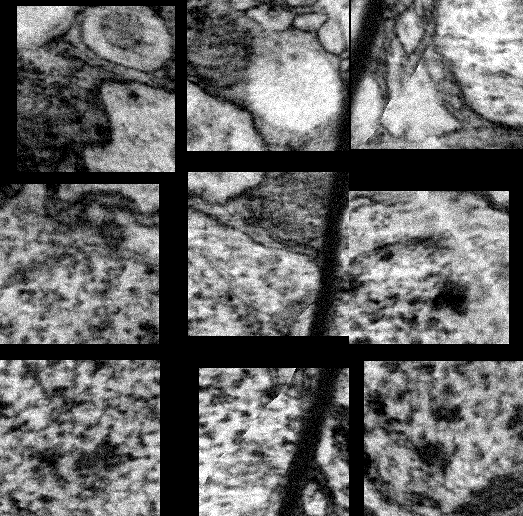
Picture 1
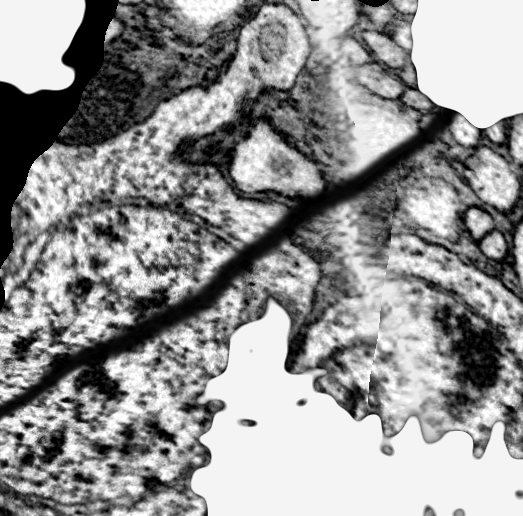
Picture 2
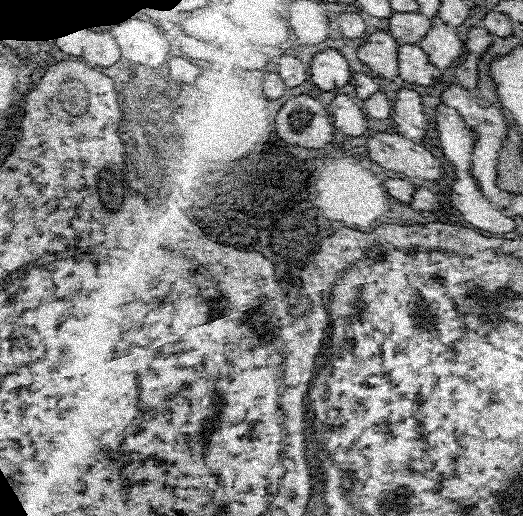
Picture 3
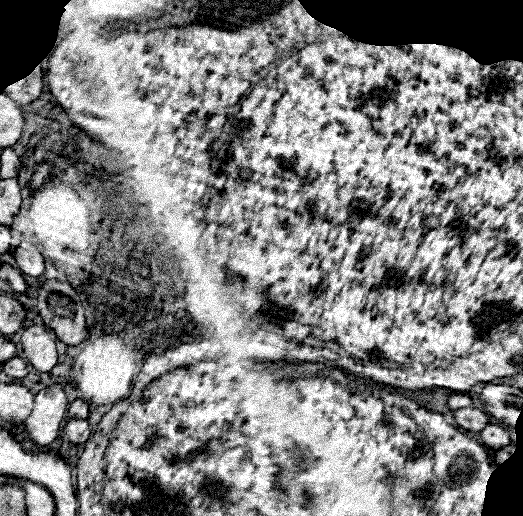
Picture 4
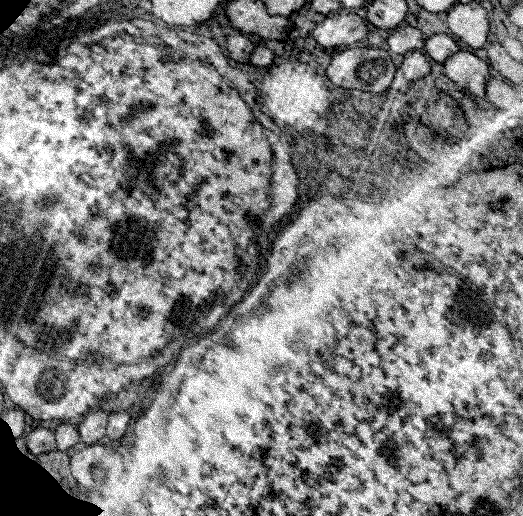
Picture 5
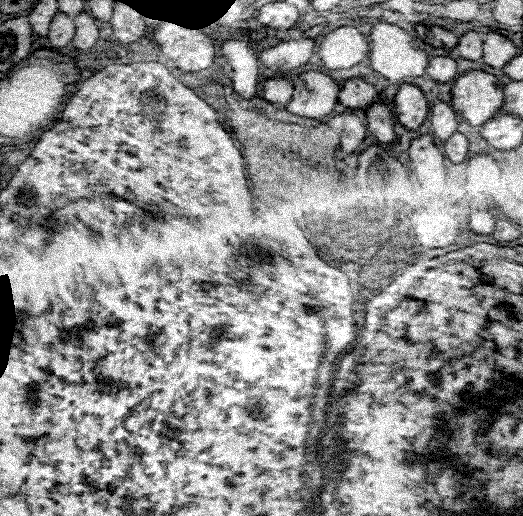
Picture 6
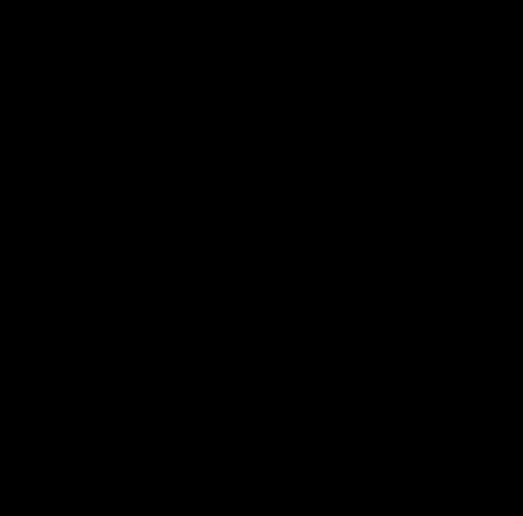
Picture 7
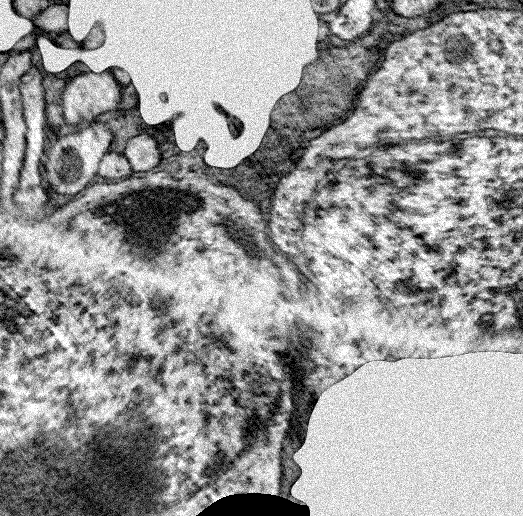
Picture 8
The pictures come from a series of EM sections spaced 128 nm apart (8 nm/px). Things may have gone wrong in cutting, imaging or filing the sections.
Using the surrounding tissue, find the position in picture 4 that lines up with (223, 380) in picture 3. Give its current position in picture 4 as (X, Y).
(340, 291)

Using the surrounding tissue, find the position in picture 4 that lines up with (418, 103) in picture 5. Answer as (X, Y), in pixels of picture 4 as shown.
(67, 251)

